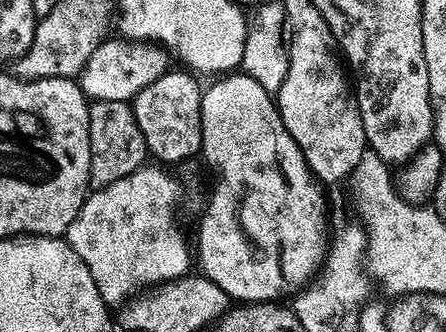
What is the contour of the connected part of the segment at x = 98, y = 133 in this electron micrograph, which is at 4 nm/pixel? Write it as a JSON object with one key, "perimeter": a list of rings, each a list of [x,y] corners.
{"perimeter":[[[98,100],[91,102],[88,133],[90,134],[91,188],[112,185],[120,181],[120,177],[128,177],[128,173],[132,173],[147,162],[148,152],[144,133],[140,133],[140,125],[136,125],[134,109],[130,103]]]}

